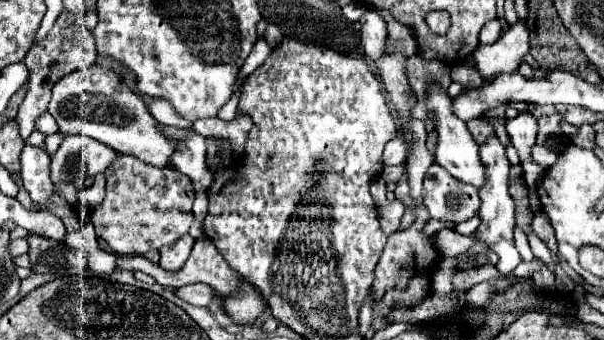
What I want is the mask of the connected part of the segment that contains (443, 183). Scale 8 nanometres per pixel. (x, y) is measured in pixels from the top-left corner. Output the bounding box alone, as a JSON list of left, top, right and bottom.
[423,164,479,222]

